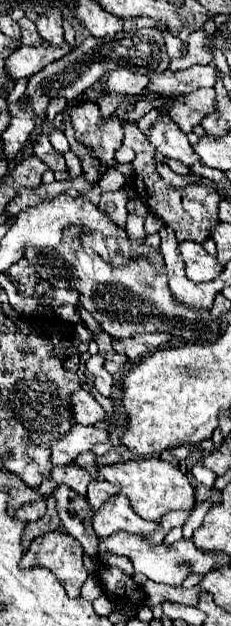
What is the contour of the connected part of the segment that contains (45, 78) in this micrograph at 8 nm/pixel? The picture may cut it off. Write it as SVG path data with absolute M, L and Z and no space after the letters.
M142 28L142 30L132 30L132 32L118 32L116 36L106 36L106 38L96 38L88 36L82 44L72 48L64 58L54 60L50 66L40 70L28 80L28 88L24 96L30 98L32 108L36 116L46 114L46 106L50 98L66 98L74 100L82 96L96 80L102 78L102 74L108 74L110 70L116 68L128 68L128 70L142 70L142 74L150 72L164 72L170 64L170 58L166 54L164 40L156 28Z

